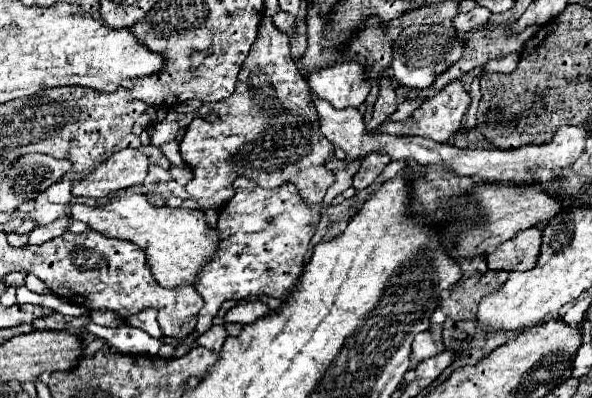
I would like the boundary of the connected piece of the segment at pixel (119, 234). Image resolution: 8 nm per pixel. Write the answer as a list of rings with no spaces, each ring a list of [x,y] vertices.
[[[125,189],[125,193],[119,193],[105,205],[97,207],[73,203],[71,217],[87,223],[93,231],[105,237],[133,241],[145,251],[155,281],[167,289],[179,287],[181,283],[195,283],[197,271],[203,267],[205,261],[213,257],[213,251],[219,243],[219,235],[207,225],[203,211],[191,211],[183,207],[175,209],[169,205],[155,207],[149,203],[147,195],[135,193],[133,189]]]

